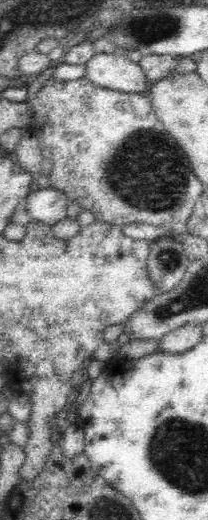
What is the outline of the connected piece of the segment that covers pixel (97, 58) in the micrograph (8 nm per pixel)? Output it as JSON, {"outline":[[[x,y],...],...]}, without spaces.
{"outline":[[[114,52],[94,54],[85,64],[85,78],[99,88],[123,93],[145,93],[150,85],[141,65]]]}

